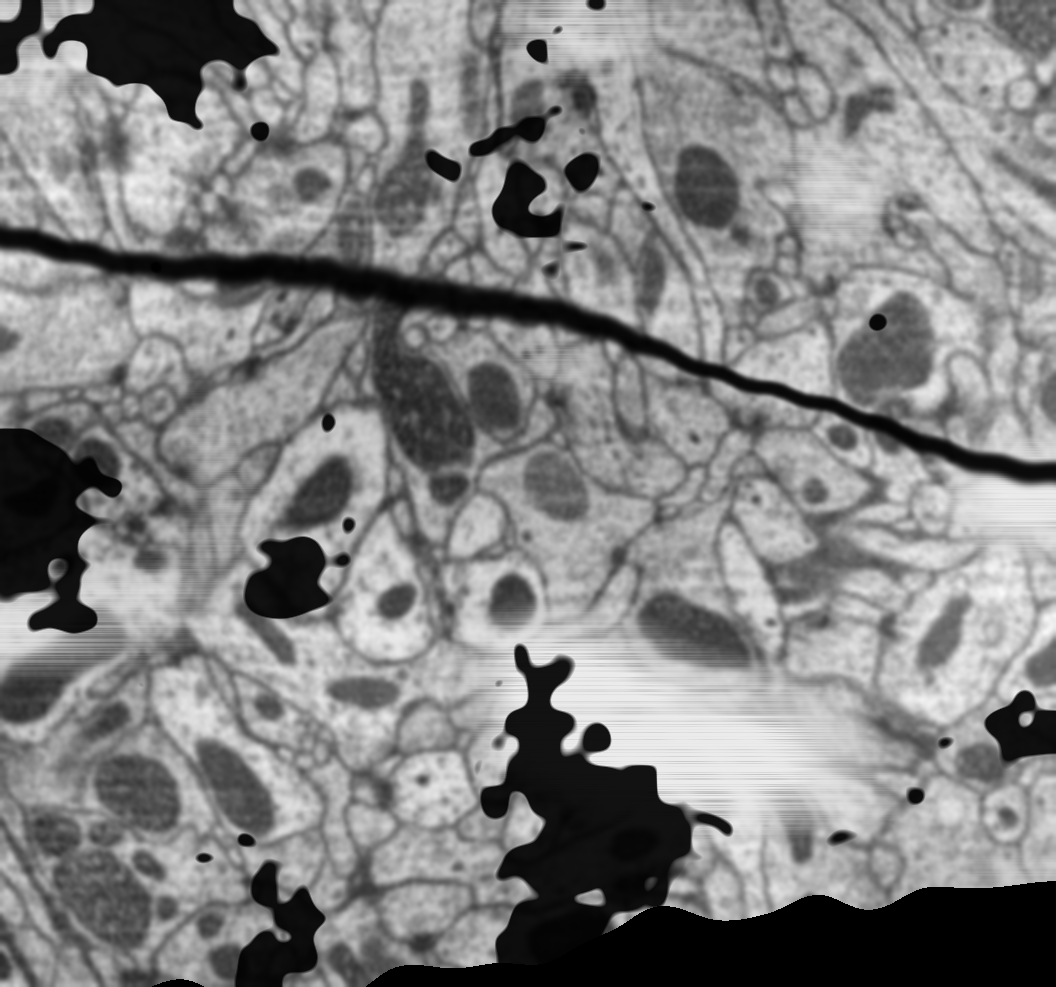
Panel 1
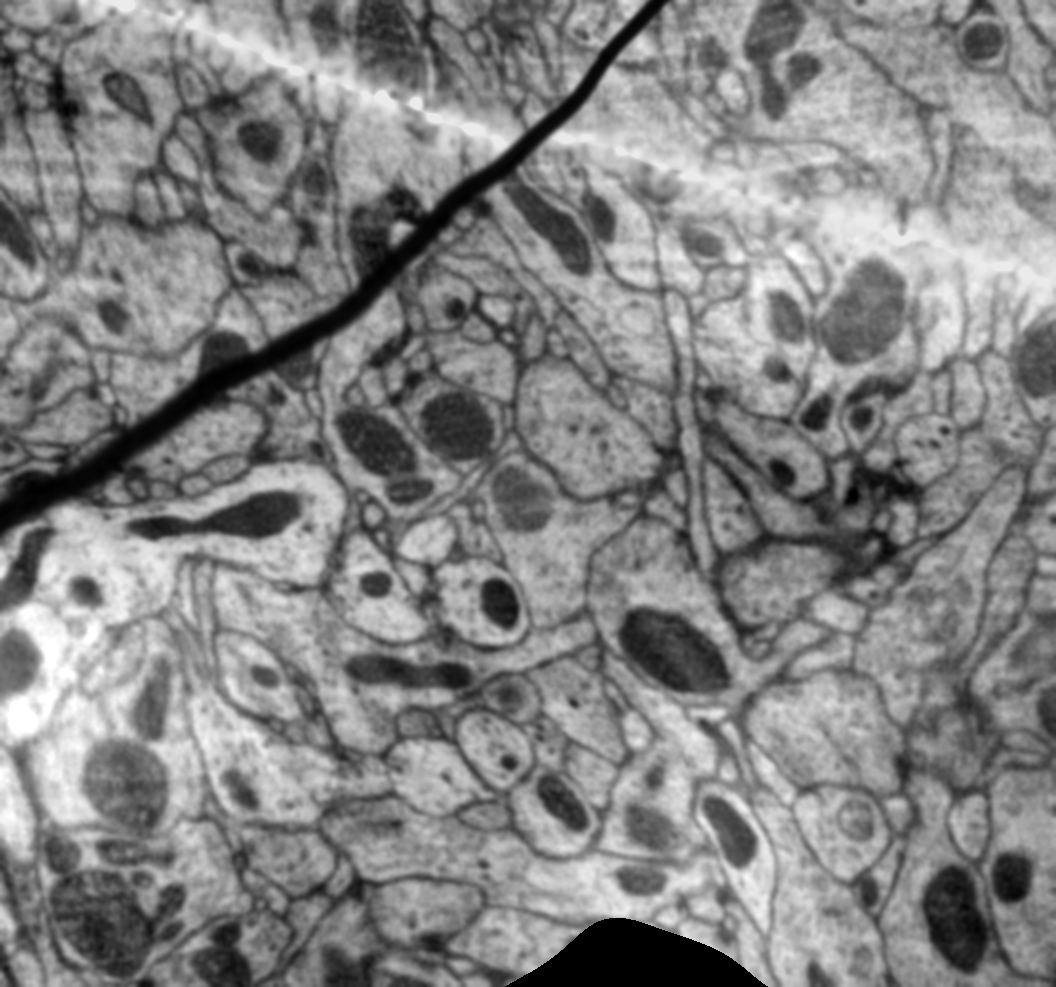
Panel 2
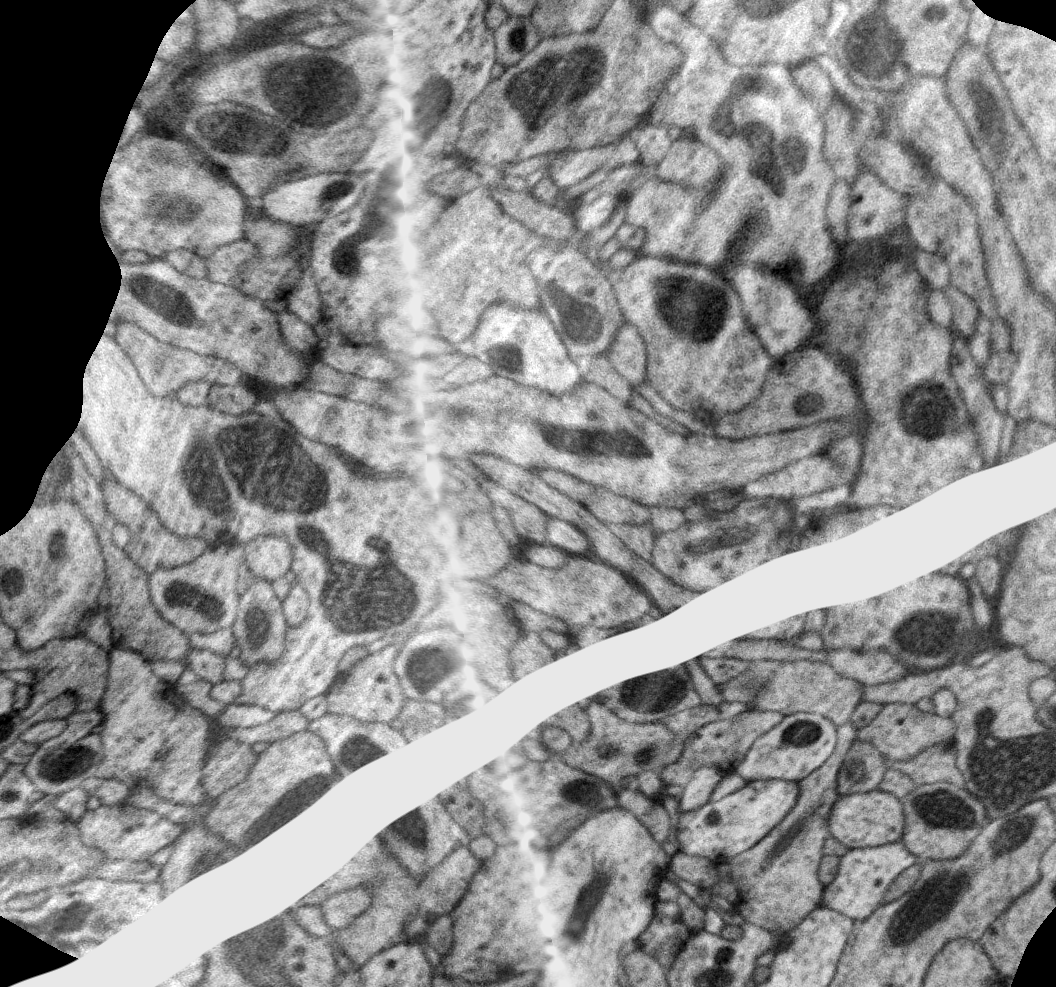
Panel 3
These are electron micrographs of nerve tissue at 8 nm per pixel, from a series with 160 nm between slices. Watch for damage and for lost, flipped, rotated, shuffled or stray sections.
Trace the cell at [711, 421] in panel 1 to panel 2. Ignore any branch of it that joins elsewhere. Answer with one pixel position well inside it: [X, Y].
[653, 408]

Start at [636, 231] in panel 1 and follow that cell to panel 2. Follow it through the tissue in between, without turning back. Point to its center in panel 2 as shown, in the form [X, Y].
[576, 183]

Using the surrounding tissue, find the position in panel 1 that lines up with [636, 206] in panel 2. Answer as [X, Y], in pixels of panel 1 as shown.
[680, 224]

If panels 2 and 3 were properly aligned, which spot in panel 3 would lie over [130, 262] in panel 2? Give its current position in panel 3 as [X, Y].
[240, 805]

